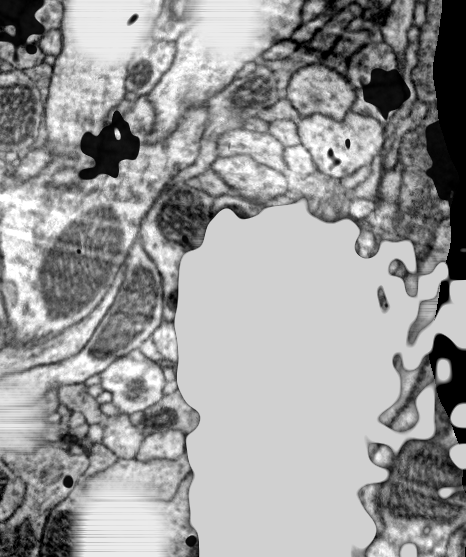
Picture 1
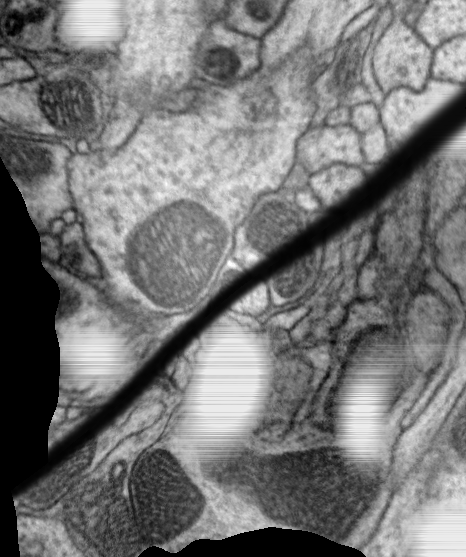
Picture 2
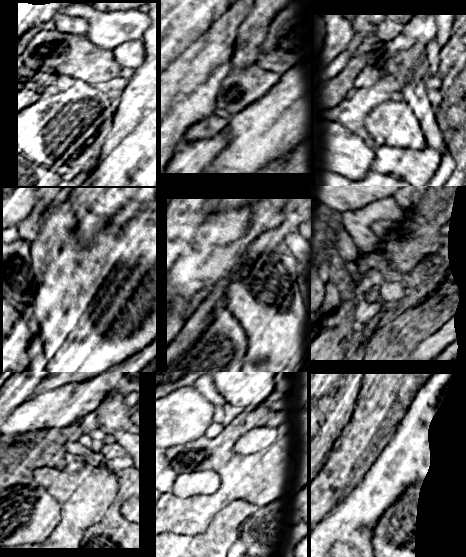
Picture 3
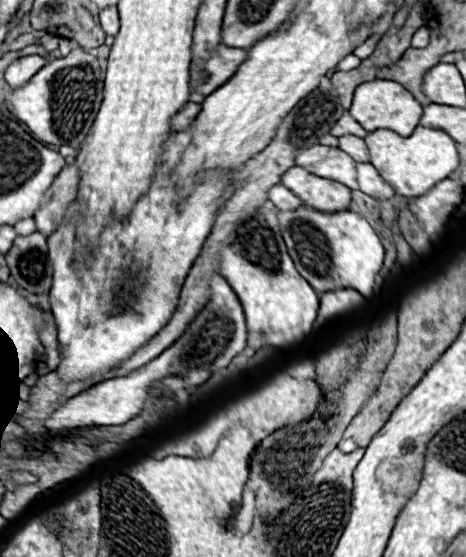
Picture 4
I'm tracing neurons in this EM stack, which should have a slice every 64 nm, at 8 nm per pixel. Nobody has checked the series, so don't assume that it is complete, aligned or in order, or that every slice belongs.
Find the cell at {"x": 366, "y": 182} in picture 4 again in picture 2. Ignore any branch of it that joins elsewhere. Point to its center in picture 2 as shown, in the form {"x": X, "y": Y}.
{"x": 374, "y": 144}

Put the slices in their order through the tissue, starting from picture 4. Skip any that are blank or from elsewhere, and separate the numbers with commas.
4, 3, 1, 2

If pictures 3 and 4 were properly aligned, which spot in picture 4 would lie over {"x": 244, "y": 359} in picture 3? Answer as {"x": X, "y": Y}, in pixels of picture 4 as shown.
{"x": 245, "y": 329}

